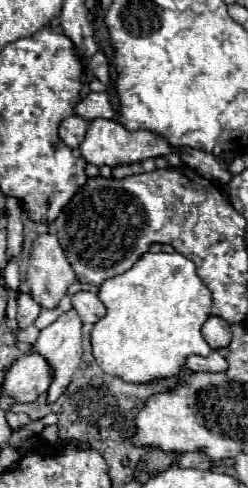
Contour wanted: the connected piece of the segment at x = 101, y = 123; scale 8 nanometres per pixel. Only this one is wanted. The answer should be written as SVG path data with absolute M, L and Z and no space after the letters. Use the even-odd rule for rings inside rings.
M97 118L97 120L91 122L79 150L81 150L81 156L85 158L85 162L95 164L99 168L101 166L111 166L111 168L127 166L127 164L137 164L137 162L143 162L143 160L149 160L149 158L159 158L159 156L169 154L169 146L163 138L159 138L159 136L147 132L147 130L129 132L119 122L103 120L103 118Z

